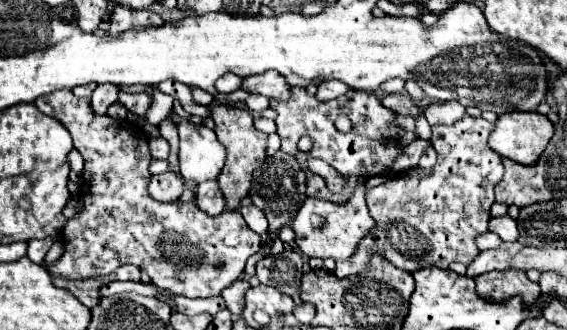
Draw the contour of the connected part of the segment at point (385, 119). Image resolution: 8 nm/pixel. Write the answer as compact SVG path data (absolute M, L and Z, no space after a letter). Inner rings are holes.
M293 87L291 99L289 101L271 99L271 109L277 111L275 123L277 123L277 133L281 137L281 151L293 155L297 161L305 165L309 159L323 159L347 179L345 191L341 195L333 195L327 189L323 177L309 171L307 173L307 197L345 203L359 181L367 181L375 175L389 173L397 157L401 157L405 151L405 147L397 143L397 137L405 135L405 131L395 123L397 113L383 107L381 101L373 93L361 93L361 91L351 89L343 97L337 97L333 101L317 101L315 95L307 93L307 89ZM339 115L347 115L351 119L353 127L349 133L341 133L335 129L335 119ZM301 137L309 137L313 141L311 151L303 153L297 147Z

